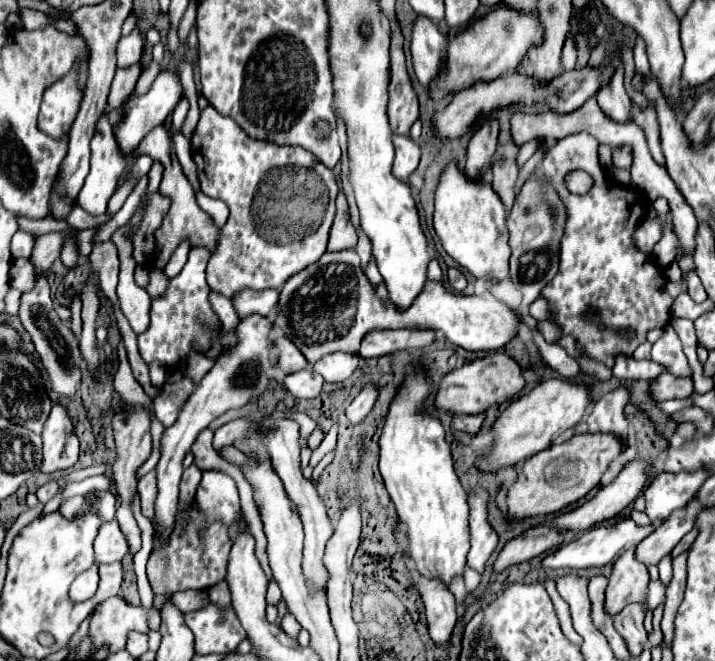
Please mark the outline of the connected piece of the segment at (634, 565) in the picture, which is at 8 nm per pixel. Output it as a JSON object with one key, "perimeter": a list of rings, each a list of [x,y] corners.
{"perimeter":[[[634,547],[626,549],[612,565],[606,587],[606,611],[616,615],[628,603],[640,603],[648,611],[646,593],[648,593],[648,569],[644,563],[636,561]]]}

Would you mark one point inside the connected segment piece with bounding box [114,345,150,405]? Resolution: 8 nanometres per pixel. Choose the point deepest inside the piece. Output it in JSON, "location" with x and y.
{"location":[126,386]}

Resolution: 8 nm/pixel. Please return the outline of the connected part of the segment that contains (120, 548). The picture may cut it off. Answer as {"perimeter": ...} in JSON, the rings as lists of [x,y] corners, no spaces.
{"perimeter":[[[108,521],[100,527],[96,541],[94,541],[96,561],[98,563],[112,563],[122,561],[122,557],[128,553],[128,541],[124,533],[118,527],[118,521]]]}

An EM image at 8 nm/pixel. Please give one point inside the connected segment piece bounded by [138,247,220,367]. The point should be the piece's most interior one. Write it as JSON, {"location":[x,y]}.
{"location":[181,319]}

